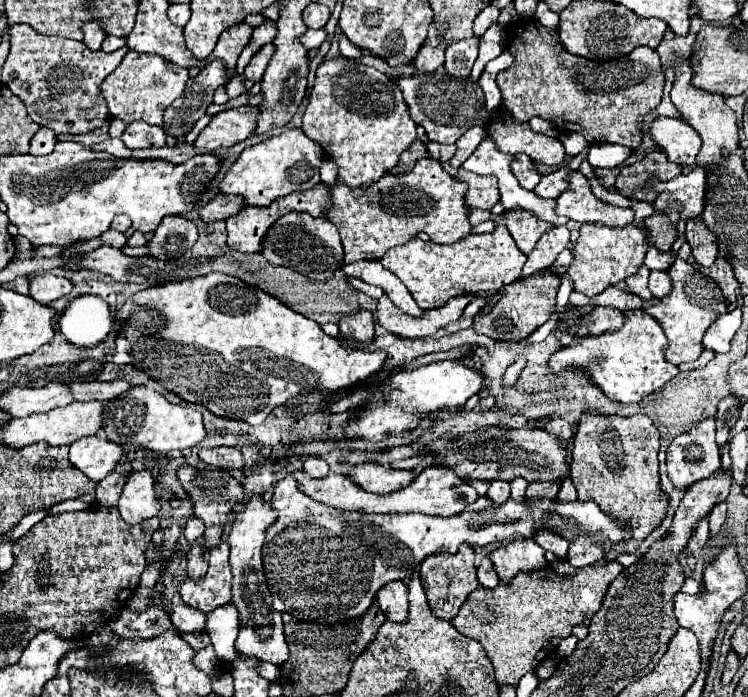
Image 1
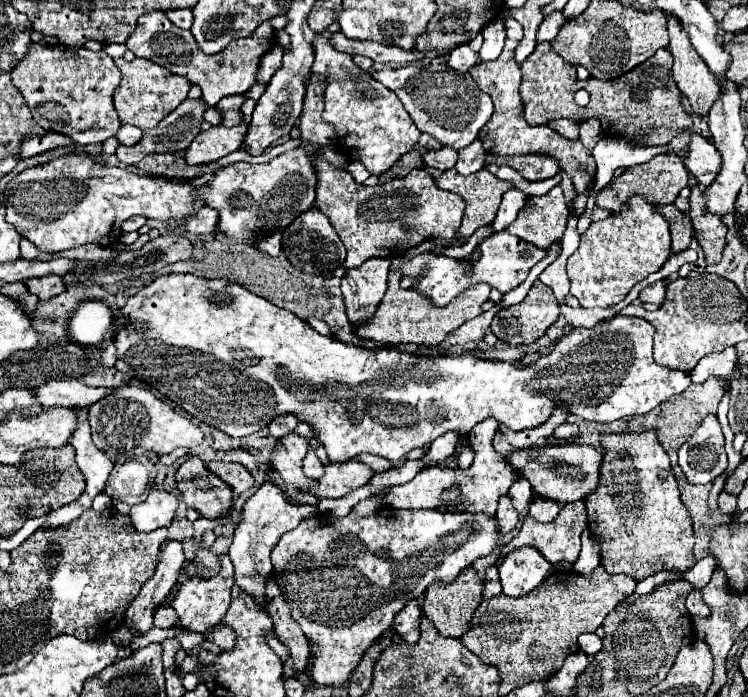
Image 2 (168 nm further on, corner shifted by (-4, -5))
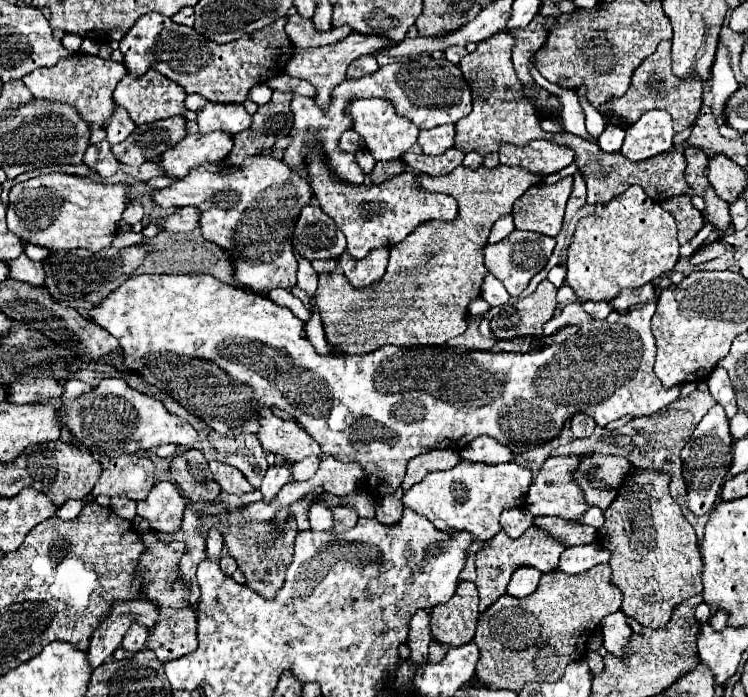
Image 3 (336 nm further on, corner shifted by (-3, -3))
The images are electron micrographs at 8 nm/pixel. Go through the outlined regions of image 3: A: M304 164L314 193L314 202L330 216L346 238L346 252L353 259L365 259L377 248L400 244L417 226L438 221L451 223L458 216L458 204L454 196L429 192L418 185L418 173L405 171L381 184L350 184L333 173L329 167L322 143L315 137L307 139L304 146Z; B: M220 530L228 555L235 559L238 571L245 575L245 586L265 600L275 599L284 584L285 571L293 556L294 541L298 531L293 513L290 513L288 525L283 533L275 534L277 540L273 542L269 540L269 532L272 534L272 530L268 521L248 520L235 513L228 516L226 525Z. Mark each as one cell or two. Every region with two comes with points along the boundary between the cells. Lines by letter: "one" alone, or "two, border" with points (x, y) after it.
A: one
B: one

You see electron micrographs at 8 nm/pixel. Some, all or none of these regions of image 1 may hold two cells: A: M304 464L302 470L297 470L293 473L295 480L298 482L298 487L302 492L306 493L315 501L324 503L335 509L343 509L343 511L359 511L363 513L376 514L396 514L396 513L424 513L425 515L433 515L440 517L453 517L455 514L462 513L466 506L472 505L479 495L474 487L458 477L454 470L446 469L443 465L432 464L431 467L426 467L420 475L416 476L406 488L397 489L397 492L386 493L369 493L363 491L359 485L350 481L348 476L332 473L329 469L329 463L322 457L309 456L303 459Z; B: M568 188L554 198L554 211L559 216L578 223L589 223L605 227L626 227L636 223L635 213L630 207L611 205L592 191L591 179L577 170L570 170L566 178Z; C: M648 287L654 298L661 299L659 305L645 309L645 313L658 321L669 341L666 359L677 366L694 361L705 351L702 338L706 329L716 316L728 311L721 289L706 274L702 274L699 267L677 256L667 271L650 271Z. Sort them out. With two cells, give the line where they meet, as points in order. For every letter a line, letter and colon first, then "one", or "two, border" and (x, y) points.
A: two, border (302, 470), (316, 478), (326, 476), (330, 472)
B: one
C: two, border (667, 271), (671, 289), (661, 299)

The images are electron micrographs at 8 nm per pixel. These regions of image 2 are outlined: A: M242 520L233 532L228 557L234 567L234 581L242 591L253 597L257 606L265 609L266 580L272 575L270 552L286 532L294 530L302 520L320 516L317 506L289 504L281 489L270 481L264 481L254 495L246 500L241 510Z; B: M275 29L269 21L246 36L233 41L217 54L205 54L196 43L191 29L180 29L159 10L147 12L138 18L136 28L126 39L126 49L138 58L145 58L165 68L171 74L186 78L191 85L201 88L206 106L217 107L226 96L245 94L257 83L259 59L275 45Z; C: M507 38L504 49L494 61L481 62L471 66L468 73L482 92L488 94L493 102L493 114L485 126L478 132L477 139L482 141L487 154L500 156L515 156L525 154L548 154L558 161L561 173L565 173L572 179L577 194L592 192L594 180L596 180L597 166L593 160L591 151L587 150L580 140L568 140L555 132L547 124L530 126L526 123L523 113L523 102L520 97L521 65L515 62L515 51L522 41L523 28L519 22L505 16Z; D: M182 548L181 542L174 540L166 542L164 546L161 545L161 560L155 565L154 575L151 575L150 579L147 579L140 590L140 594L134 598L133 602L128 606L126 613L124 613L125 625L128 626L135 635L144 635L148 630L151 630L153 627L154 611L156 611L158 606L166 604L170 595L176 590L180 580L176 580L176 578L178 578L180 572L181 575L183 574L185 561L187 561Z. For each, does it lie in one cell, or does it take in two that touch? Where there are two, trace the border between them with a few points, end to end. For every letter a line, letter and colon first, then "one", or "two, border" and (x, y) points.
A: one
B: one
C: one
D: one

